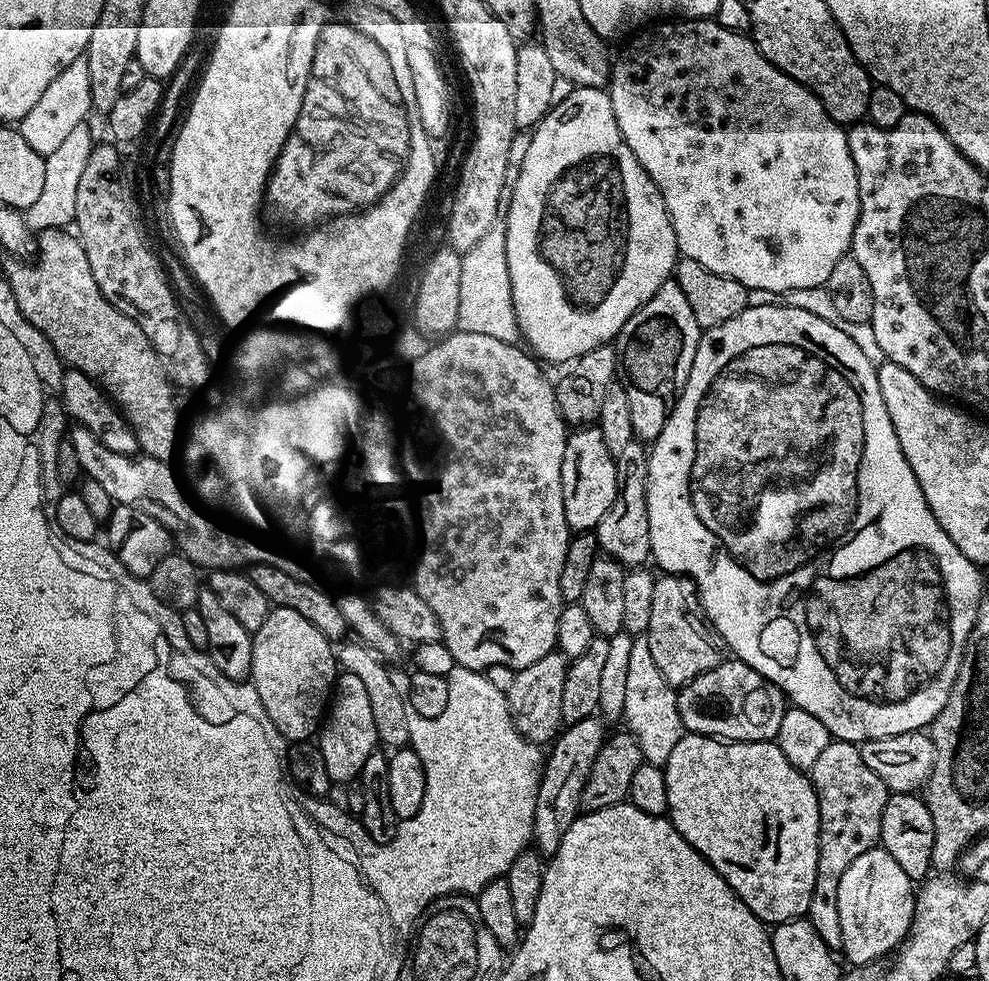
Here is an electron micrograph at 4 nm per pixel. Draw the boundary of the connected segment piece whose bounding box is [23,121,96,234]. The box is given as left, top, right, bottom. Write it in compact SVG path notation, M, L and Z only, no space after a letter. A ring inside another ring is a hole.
M89 121L78 123L73 127L72 133L65 137L65 141L45 157L45 184L42 186L42 193L34 205L23 209L24 221L32 233L39 234L47 228L67 229L75 221L79 179L82 178L86 163L96 145L90 125Z

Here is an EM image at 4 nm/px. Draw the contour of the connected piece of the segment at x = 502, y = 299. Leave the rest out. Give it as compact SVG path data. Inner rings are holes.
M503 223L493 224L470 251L460 257L462 262L462 294L460 295L461 332L490 334L500 342L519 345L522 340L520 323L514 310L510 290L510 266L506 264L506 234Z

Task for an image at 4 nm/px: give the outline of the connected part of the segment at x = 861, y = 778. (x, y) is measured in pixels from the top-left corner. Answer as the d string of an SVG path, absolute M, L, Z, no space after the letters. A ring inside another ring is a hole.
M833 739L822 750L818 762L810 769L812 787L816 790L818 806L820 807L820 845L818 846L818 870L814 878L814 890L810 894L810 906L807 919L818 930L818 938L826 942L826 946L833 950L842 949L842 922L838 922L838 882L842 882L842 874L850 870L850 862L872 848L877 847L882 826L882 810L886 806L890 795L888 787L862 762L859 747L849 744L846 740Z

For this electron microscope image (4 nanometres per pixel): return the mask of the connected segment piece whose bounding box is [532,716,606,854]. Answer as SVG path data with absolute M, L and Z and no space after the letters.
M596 716L582 718L582 722L567 725L551 745L552 753L549 756L547 753L542 764L532 827L535 847L541 853L556 852L562 842L562 834L566 834L566 830L570 830L576 821L581 811L582 786L586 786L586 778L590 778L590 766L594 766L594 758L598 758L598 750L602 750L606 739L604 727L605 721Z

